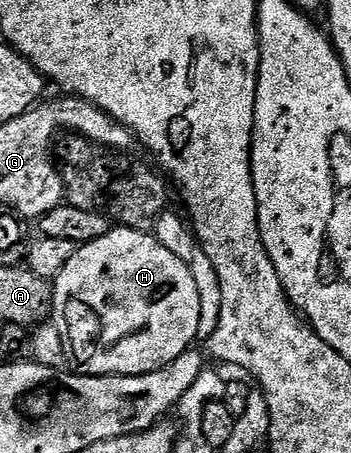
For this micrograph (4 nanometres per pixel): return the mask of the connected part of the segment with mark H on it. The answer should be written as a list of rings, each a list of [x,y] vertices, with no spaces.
[[[121,225],[115,226],[104,237],[100,237],[96,241],[91,243],[83,243],[72,253],[72,261],[68,261],[68,265],[64,265],[64,269],[60,269],[60,273],[54,280],[52,280],[52,323],[61,332],[64,333],[65,346],[68,348],[68,359],[72,364],[74,363],[73,370],[80,375],[147,375],[153,371],[160,371],[162,368],[168,366],[169,363],[175,363],[175,361],[182,356],[186,351],[191,350],[195,346],[194,338],[200,335],[200,293],[198,292],[198,286],[196,281],[192,277],[190,272],[190,264],[180,261],[180,257],[176,257],[176,253],[168,253],[168,249],[164,249],[164,245],[160,245],[160,241],[155,239],[153,234],[144,231],[133,231],[131,227],[124,227]]]

